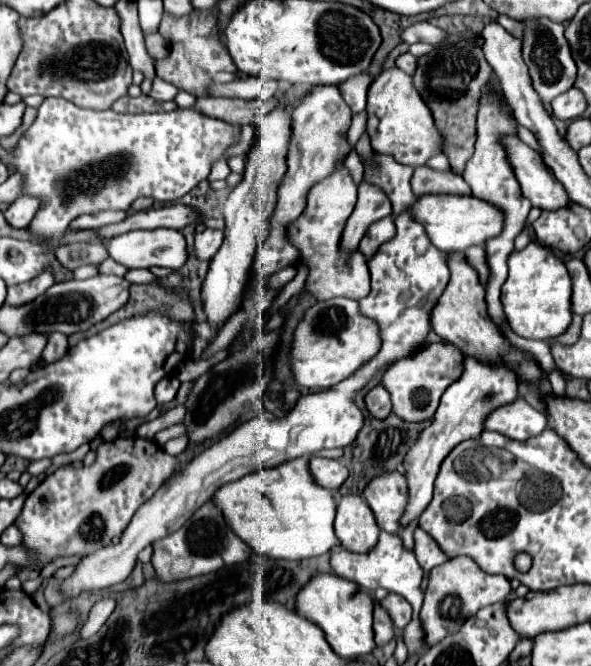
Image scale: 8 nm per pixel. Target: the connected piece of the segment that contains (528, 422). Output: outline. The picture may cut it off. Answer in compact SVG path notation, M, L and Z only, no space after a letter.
M517 398L511 404L495 408L495 412L485 418L483 428L523 442L541 434L547 428L547 418L543 412L529 406L523 398Z

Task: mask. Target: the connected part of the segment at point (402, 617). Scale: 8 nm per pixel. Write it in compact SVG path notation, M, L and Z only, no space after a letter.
M389 594L385 600L381 600L381 604L389 610L389 616L395 622L395 628L403 630L409 624L409 620L411 620L411 604L403 596Z

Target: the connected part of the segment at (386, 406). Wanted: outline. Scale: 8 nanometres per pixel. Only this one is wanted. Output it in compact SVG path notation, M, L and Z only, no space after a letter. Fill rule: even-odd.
M377 384L375 388L371 388L367 394L365 394L365 408L369 410L369 414L377 420L383 420L385 416L391 414L391 398L389 398L389 392Z

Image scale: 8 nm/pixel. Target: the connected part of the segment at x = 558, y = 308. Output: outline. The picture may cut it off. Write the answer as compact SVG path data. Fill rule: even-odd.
M531 242L527 248L519 252L511 252L509 256L509 276L501 286L501 304L509 318L509 326L517 336L549 342L567 332L573 312L571 312L571 276L565 264L545 246Z

